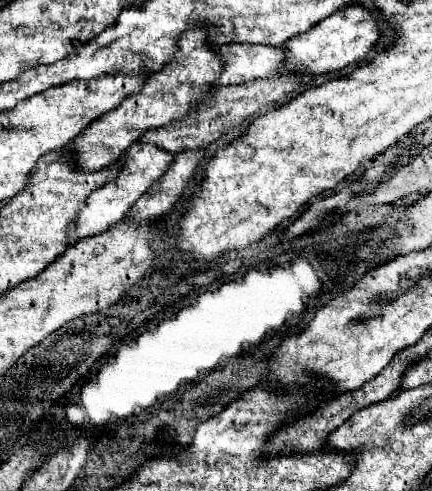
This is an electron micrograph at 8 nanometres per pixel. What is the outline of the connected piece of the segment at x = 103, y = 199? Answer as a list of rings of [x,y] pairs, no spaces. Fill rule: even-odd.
[[[138,142],[138,144],[134,144],[134,146],[126,152],[124,162],[126,162],[126,164],[124,164],[124,170],[120,172],[118,180],[108,182],[104,188],[100,188],[100,190],[96,190],[96,192],[90,194],[86,208],[80,212],[78,220],[74,222],[74,228],[68,232],[68,238],[70,238],[72,244],[74,244],[76,240],[80,240],[80,238],[100,234],[100,232],[104,232],[108,226],[112,226],[112,224],[116,224],[118,220],[122,220],[122,218],[130,212],[130,208],[134,206],[134,202],[136,202],[154,182],[158,182],[158,180],[166,174],[166,170],[168,170],[170,164],[174,162],[174,158],[172,158],[172,154],[166,152],[164,148],[158,148],[158,146],[146,144],[146,142],[142,142],[142,144]]]

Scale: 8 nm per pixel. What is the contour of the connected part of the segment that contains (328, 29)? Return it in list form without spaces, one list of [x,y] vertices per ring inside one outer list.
[[[352,4],[328,18],[324,18],[316,28],[286,42],[286,68],[308,74],[324,74],[332,70],[342,70],[348,64],[364,60],[364,56],[378,44],[384,36],[382,24],[378,20],[378,10],[368,10],[362,4]]]

